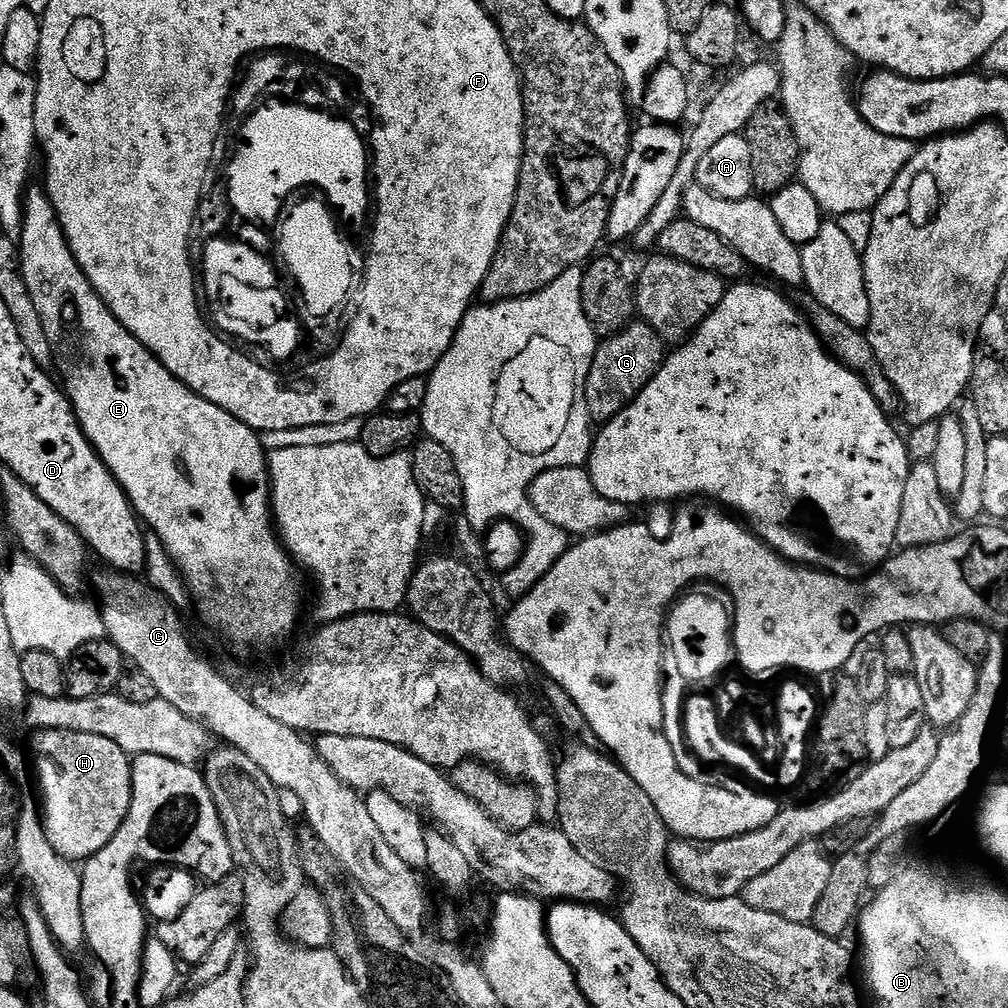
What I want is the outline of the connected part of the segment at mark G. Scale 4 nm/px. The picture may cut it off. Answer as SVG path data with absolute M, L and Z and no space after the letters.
M643 322L630 323L613 336L601 339L596 345L594 362L590 366L590 374L584 387L589 417L593 421L600 420L599 422L607 422L616 417L625 404L648 385L650 378L654 378L665 355L665 341L660 339L660 335L651 326Z

